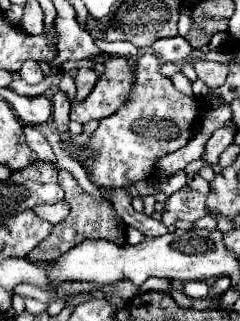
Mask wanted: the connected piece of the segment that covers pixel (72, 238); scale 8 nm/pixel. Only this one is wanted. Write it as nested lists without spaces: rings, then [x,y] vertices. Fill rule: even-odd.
[[[59,172],[59,184],[63,190],[67,186],[67,202],[71,206],[71,214],[63,222],[53,226],[51,236],[47,236],[47,240],[43,240],[43,244],[39,244],[39,248],[33,248],[29,252],[29,258],[41,260],[41,262],[55,262],[61,254],[65,254],[67,250],[71,250],[85,238],[103,238],[103,240],[111,240],[115,244],[125,244],[125,224],[117,216],[117,212],[115,214],[109,212],[111,210],[109,202],[99,202],[99,200],[93,200],[91,196],[87,200],[79,198],[79,194],[85,194],[85,192],[81,192],[81,186],[75,182],[75,178],[69,172]],[[119,240],[123,240],[123,242],[119,242]]]

